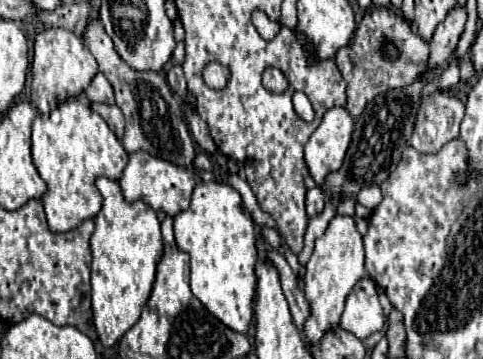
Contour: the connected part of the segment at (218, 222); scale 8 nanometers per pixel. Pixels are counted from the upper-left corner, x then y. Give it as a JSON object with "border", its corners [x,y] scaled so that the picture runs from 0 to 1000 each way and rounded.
{"border":[[[412,507],[391,579],[362,602],[362,674],[395,719],[400,825],[470,914],[511,930],[532,797],[532,696],[524,613],[499,585],[495,535],[466,507]]]}

